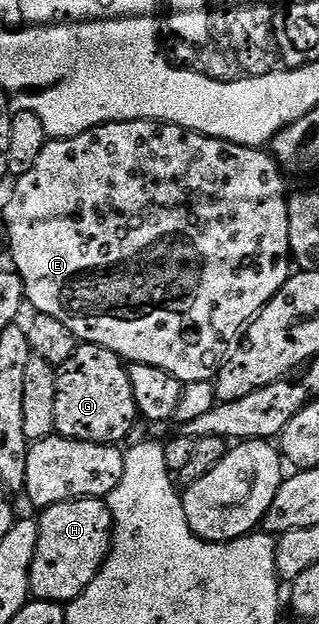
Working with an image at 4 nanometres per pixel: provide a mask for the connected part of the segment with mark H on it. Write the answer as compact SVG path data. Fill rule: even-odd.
M83 497L77 501L63 501L52 505L39 516L38 547L34 551L34 563L30 567L30 593L38 601L67 603L86 591L112 550L112 512L108 510L107 500Z

